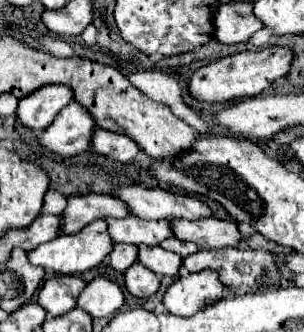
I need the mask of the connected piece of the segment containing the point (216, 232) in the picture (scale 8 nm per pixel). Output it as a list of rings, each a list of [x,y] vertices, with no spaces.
[[[214,216],[186,220],[170,218],[170,228],[178,240],[190,240],[198,248],[242,246],[242,234],[234,220],[218,220]]]

